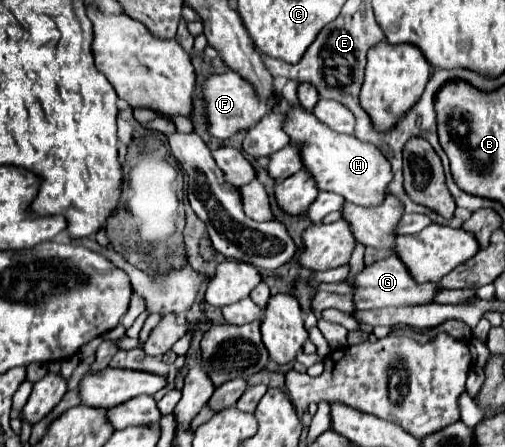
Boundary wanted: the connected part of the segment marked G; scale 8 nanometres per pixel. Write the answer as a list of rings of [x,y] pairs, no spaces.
[[[394,255],[386,257],[386,259],[378,259],[370,265],[366,265],[362,269],[362,273],[358,273],[354,279],[346,277],[346,283],[352,283],[354,287],[354,309],[380,309],[380,307],[408,307],[408,305],[422,305],[422,303],[430,303],[434,293],[436,293],[436,283],[416,283],[412,281],[412,275],[408,273],[408,269],[404,269],[402,261]]]

